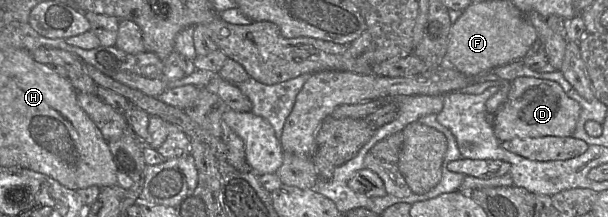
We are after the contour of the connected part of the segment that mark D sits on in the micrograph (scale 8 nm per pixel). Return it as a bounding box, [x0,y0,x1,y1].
[492,76,581,142]

